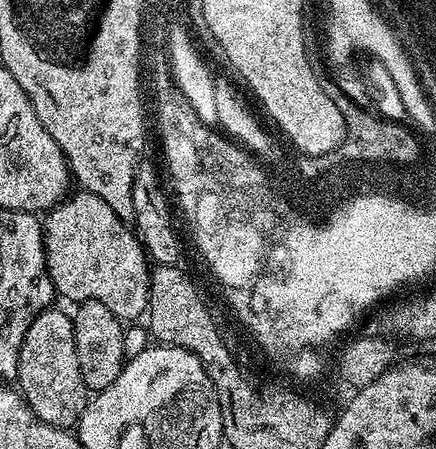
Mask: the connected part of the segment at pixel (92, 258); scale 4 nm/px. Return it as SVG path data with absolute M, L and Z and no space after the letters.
M76 190L67 198L60 201L55 208L49 208L42 220L44 226L44 234L46 237L46 247L48 250L48 271L52 274L52 285L56 287L57 293L61 297L72 300L71 302L83 302L85 300L97 300L102 302L102 306L106 306L110 310L110 314L114 314L122 322L136 322L136 320L145 315L148 310L148 295L150 294L150 259L143 245L140 243L140 237L125 221L118 218L118 214L114 214L114 210L110 210L110 206L106 206L106 202L102 202L102 198L98 198L94 194L83 190Z

